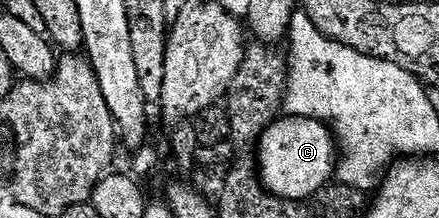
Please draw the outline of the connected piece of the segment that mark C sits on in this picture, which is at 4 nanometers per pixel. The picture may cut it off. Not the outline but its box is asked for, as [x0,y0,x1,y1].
[255,115,335,202]

